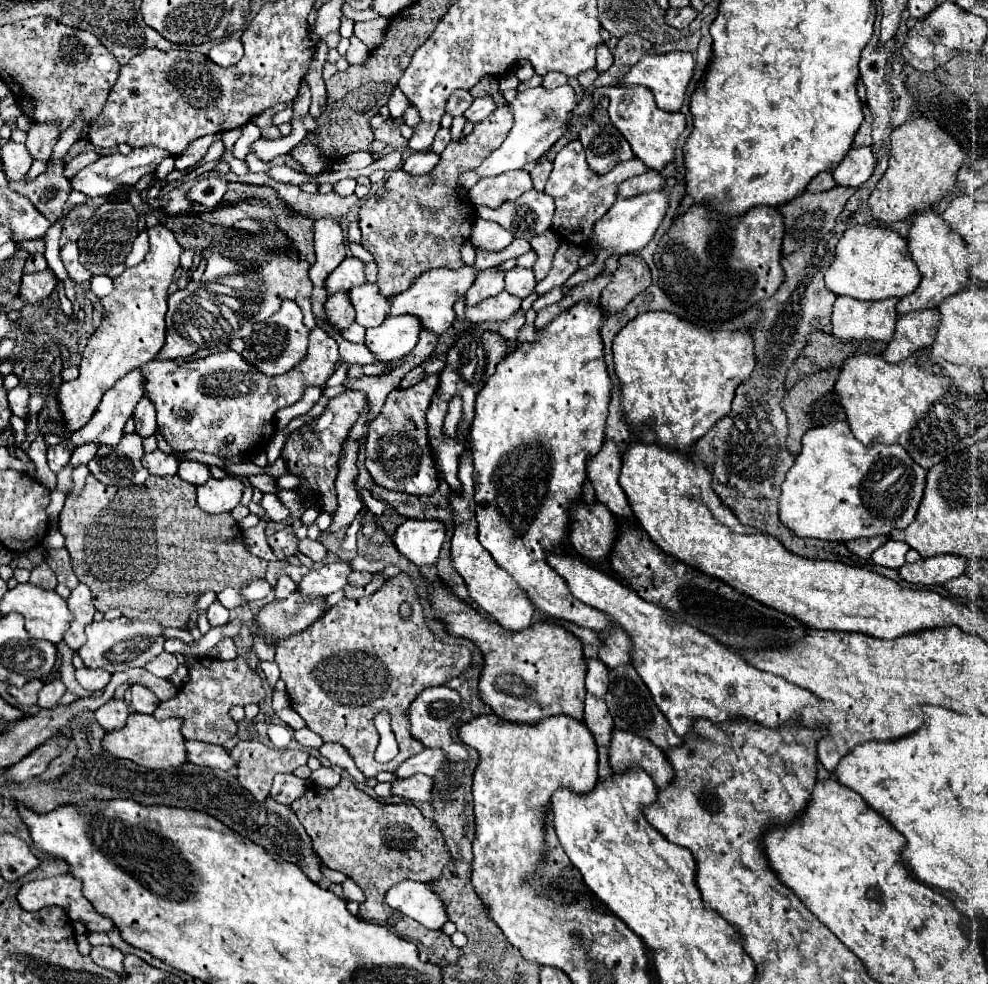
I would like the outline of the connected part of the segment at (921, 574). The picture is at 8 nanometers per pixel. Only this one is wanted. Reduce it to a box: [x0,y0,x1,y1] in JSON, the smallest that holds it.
[898,554,966,586]

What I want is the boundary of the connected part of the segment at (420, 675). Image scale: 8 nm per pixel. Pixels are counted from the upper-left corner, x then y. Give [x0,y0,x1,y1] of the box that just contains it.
[276,574,470,778]

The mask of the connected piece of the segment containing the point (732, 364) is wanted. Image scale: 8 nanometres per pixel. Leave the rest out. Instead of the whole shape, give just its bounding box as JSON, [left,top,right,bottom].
[614,310,756,452]

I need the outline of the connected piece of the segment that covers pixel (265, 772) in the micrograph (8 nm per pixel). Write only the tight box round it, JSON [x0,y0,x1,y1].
[230,740,308,802]

